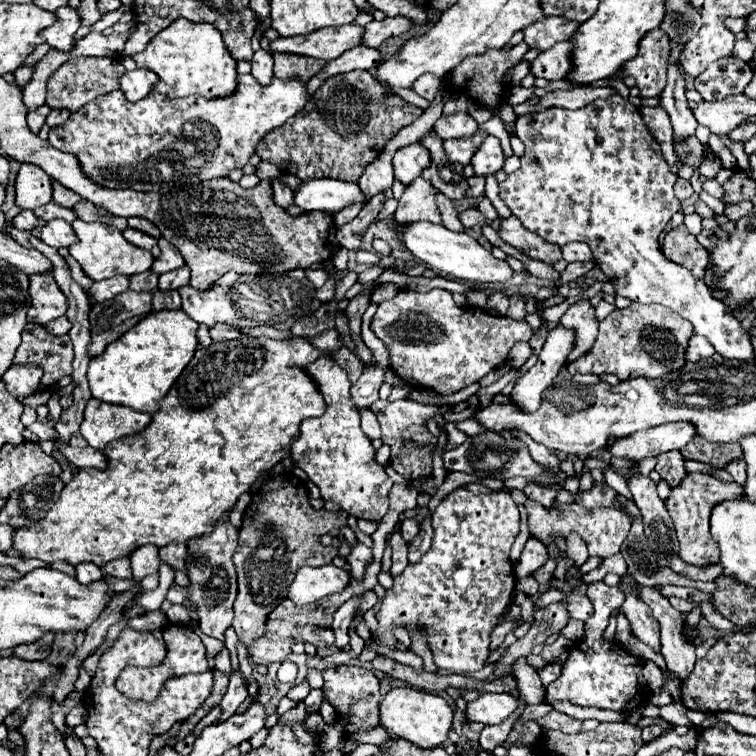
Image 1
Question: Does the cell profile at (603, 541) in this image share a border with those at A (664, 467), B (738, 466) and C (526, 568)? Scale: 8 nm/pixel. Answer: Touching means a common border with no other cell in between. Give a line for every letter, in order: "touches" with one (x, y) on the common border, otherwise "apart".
A: apart
B: apart
C: touches (539, 539)

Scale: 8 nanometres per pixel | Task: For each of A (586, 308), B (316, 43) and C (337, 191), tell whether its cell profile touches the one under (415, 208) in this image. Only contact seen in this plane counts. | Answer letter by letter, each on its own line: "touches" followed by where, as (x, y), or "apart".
A: apart
B: apart
C: apart

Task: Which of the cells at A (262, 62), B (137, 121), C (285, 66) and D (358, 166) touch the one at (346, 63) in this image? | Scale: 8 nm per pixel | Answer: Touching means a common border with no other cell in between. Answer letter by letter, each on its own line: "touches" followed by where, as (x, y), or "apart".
A: apart
B: touches (307, 88)
C: touches (317, 72)
D: touches (340, 73)

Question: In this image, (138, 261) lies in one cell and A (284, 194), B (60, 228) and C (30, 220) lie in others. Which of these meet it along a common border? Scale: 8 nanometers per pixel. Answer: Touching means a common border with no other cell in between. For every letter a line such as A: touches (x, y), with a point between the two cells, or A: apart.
A: apart
B: touches (75, 235)
C: apart

